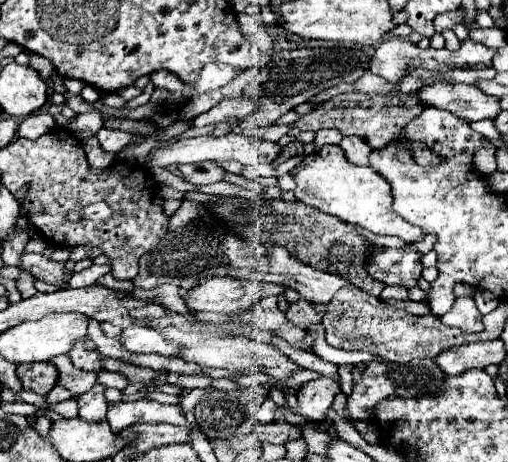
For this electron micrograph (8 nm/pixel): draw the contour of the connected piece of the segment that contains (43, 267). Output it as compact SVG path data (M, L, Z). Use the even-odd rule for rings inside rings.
M22 253L22 269L26 269L28 273L32 273L36 279L52 283L60 289L68 287L68 271L64 269L64 261L52 261L44 255L26 255Z

